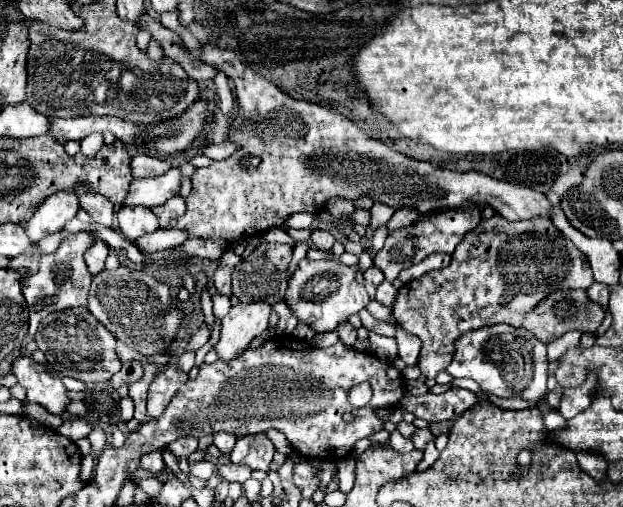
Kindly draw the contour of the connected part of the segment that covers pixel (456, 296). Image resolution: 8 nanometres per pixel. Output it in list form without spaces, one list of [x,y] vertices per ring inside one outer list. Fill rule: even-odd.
[[[493,214],[489,220],[481,220],[475,230],[465,234],[453,252],[453,260],[447,268],[431,270],[417,280],[403,284],[397,292],[397,300],[393,304],[393,318],[397,324],[417,336],[421,340],[419,368],[425,378],[435,378],[441,370],[445,370],[453,358],[455,346],[453,342],[467,330],[493,326],[493,324],[509,324],[519,328],[523,322],[523,314],[533,310],[537,302],[553,290],[587,290],[593,284],[593,272],[589,260],[581,250],[573,246],[547,216],[529,218],[521,222],[509,222],[499,214]]]

